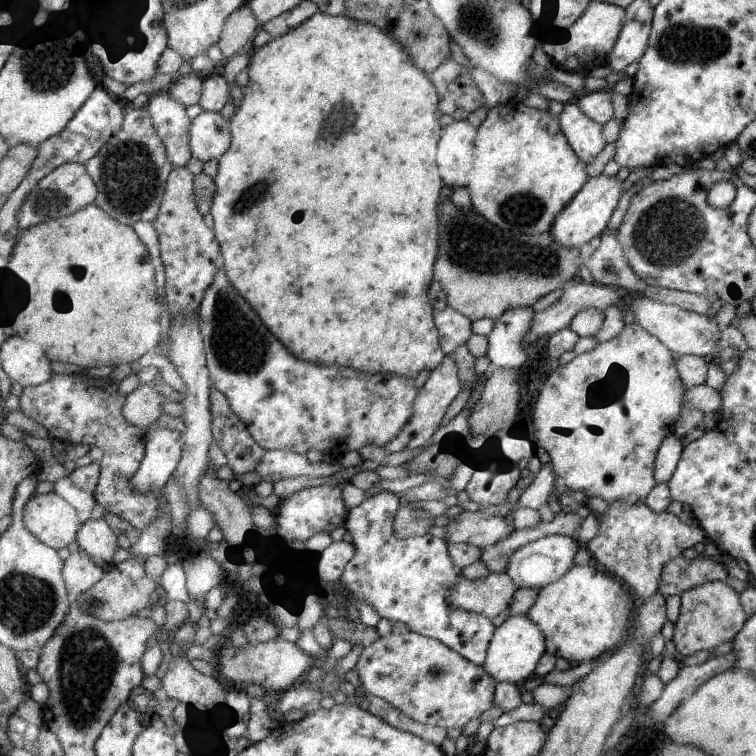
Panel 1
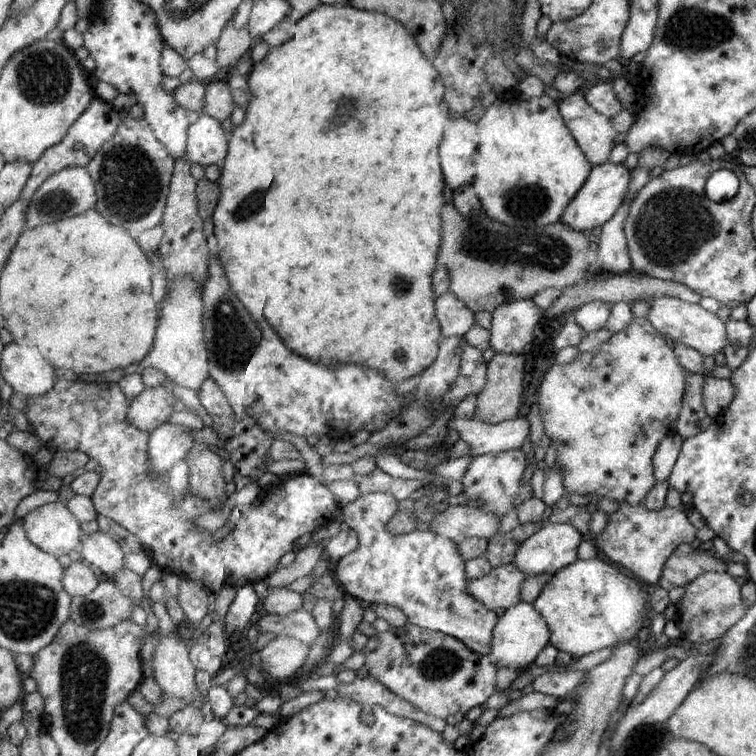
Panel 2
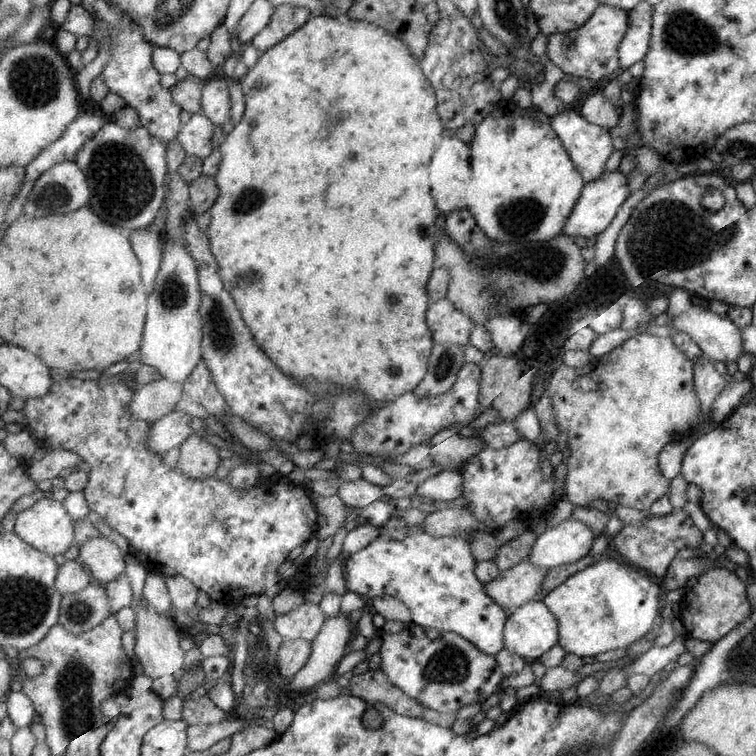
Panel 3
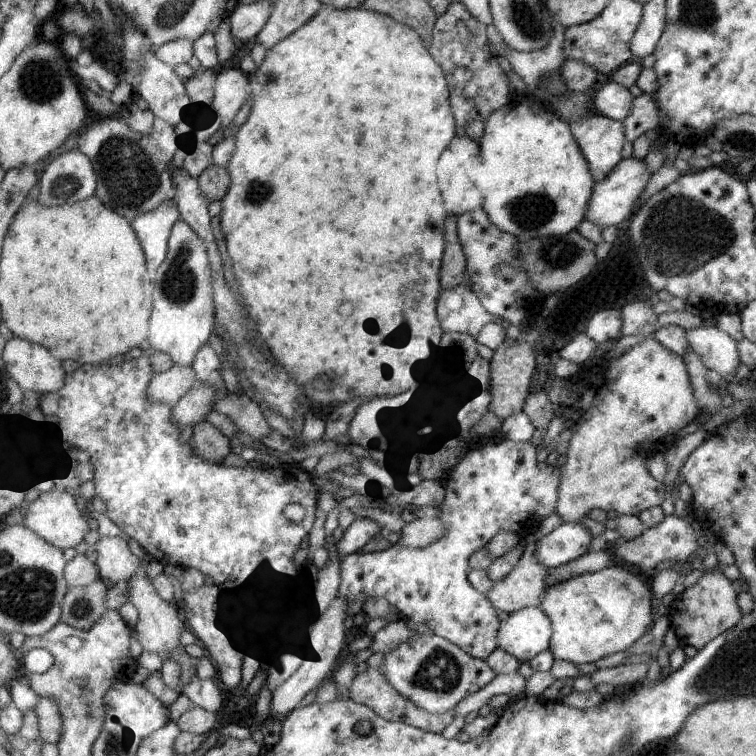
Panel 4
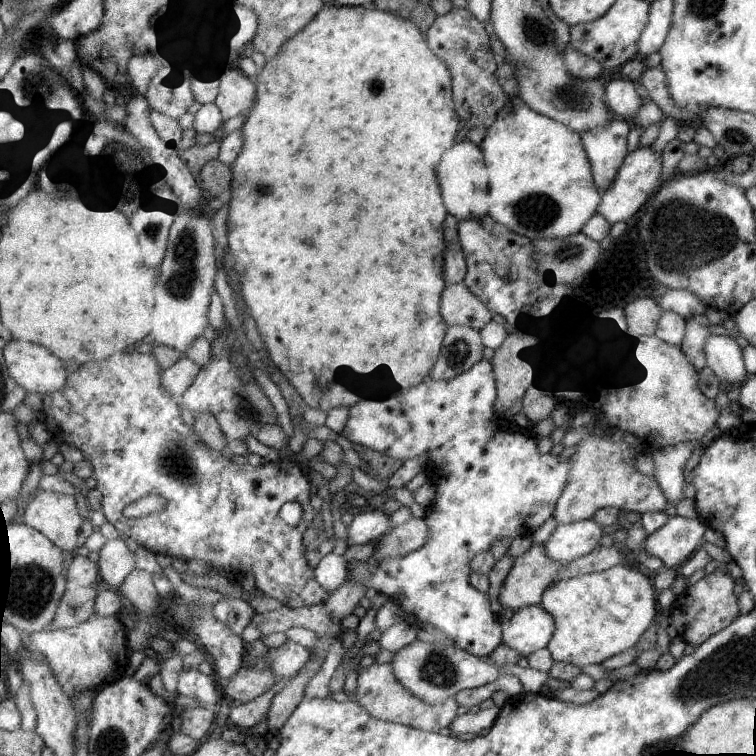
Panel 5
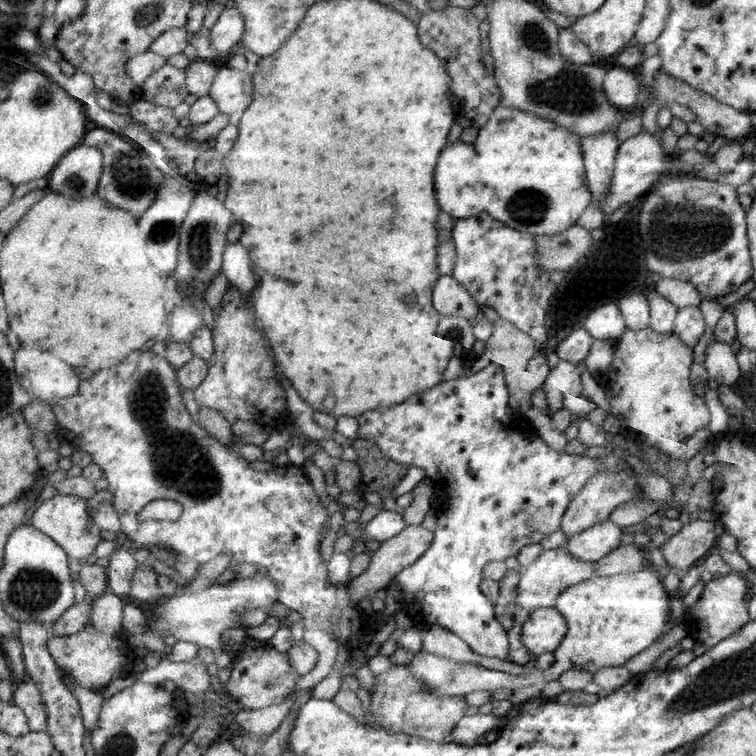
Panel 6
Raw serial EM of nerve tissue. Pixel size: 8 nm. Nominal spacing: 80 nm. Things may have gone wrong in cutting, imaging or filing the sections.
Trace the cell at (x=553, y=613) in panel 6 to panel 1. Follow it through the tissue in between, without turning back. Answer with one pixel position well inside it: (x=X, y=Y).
(x=519, y=643)

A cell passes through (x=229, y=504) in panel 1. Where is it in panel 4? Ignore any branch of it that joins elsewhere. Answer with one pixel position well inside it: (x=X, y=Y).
(x=209, y=442)

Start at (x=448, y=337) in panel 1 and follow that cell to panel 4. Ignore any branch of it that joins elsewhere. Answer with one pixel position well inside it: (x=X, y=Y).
(x=460, y=311)

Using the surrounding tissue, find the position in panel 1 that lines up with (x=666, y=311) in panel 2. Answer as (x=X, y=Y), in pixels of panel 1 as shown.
(x=665, y=318)

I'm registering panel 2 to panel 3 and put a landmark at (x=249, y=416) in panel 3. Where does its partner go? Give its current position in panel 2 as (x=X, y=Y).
(x=259, y=402)

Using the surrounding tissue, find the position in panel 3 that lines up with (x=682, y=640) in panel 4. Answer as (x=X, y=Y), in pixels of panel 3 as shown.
(x=691, y=633)

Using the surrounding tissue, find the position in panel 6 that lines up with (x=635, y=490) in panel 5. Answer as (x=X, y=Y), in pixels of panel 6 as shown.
(x=644, y=495)

